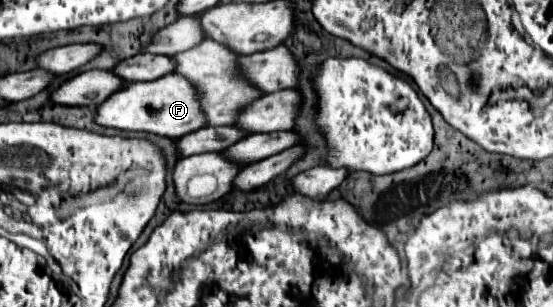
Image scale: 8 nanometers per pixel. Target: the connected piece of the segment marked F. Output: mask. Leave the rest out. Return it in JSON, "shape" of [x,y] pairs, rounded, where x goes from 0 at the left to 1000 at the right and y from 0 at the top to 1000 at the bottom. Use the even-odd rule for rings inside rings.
{"shape":[[[307,238],[268,270],[231,270],[228,290],[199,309],[177,349],[174,401],[224,427],[260,427],[318,453],[373,414],[373,388],[362,355],[362,303],[336,251],[322,238]]]}

